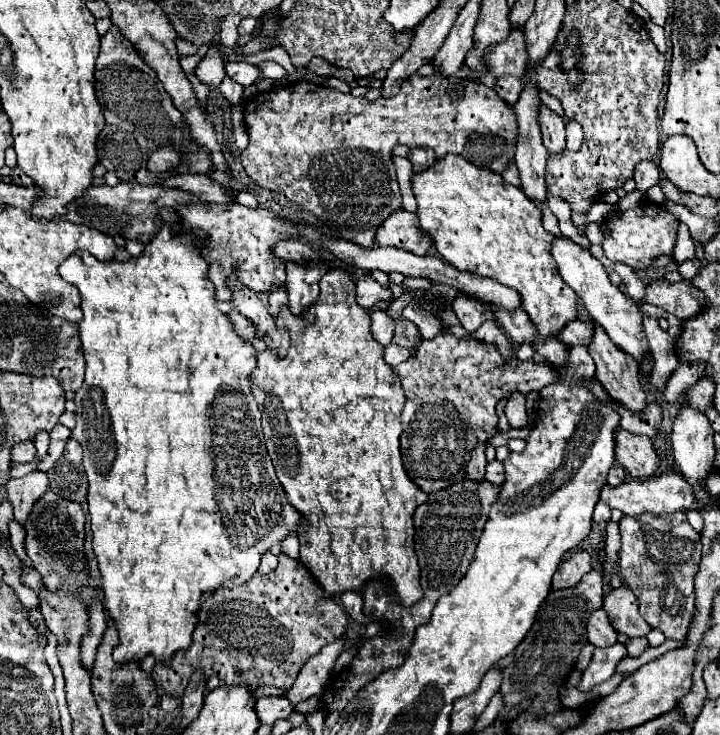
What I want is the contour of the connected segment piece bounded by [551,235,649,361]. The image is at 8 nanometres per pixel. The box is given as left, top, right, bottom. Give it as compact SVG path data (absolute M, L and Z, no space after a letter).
M565 235L555 237L553 247L551 247L551 255L557 261L559 275L563 277L563 281L577 293L577 297L583 301L589 315L607 331L611 341L617 347L621 347L625 353L635 357L637 361L647 357L649 345L647 345L647 339L645 339L645 333L641 327L641 313L637 309L637 303L633 303L633 299L623 295L619 291L619 287L613 287L603 263L599 259L595 259L589 249L573 243Z

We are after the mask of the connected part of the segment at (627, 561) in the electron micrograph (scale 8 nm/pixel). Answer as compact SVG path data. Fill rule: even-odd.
M683 511L667 513L665 517L649 513L623 515L619 531L619 573L639 601L639 613L653 629L665 633L667 639L683 641L695 611L693 577L701 561L701 535L689 525Z

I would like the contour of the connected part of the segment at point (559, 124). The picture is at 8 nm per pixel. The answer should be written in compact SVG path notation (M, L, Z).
M543 103L539 105L537 119L541 125L545 149L549 153L557 153L559 149L565 149L565 123L563 123L563 119Z

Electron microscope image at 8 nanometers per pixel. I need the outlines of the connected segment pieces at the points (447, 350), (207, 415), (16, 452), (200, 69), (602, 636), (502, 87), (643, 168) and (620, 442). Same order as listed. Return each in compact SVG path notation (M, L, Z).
M439 333L435 339L425 339L417 347L417 353L395 367L395 373L401 377L401 385L405 389L405 409L401 413L401 455L403 455L403 467L409 475L409 479L421 487L425 493L435 493L445 487L451 487L455 483L461 483L465 479L465 467L471 459L471 449L477 445L489 441L491 435L497 435L497 413L495 405L501 397L513 393L513 391L541 391L543 387L555 383L559 379L559 373L547 365L547 363L533 363L511 359L505 361L495 347L489 347L485 343L479 343L475 339L457 339L451 333Z
M165 207L159 211L161 229L151 239L151 249L143 249L139 257L131 257L125 263L119 261L99 261L87 251L75 251L61 265L59 273L65 281L73 283L81 293L81 309L83 321L79 323L81 349L87 361L83 387L75 395L77 405L77 425L73 429L73 437L83 447L83 467L89 479L89 521L93 531L93 551L99 559L99 571L105 591L105 609L111 619L117 623L119 645L113 651L113 659L117 663L141 661L147 653L153 653L155 659L169 661L171 653L177 649L185 649L191 643L191 633L197 623L197 607L205 601L205 595L211 595L219 587L235 587L251 579L259 567L261 555L271 549L271 545L281 543L285 537L299 531L305 523L305 517L287 501L287 495L275 475L275 467L265 449L263 429L261 429L261 413L257 407L249 407L251 401L245 397L243 383L249 379L251 371L257 367L257 351L251 343L245 343L243 337L235 331L231 319L217 309L215 287L209 283L209 263L205 261L203 245L209 241L205 231L179 229L181 219L177 211Z
M33 441L29 443L19 443L17 447L13 447L11 451L11 459L17 463L31 463L37 459L37 449L33 445Z
M217 47L209 49L207 55L203 57L203 61L197 65L195 75L197 75L203 83L207 83L207 85L211 85L211 87L217 87L217 85L223 81L223 77L225 77L223 53L221 53Z
M597 609L587 621L587 639L595 647L609 647L617 641L617 631L611 627L607 611Z
M503 75L503 77L499 77L497 83L495 83L495 91L497 91L497 95L499 95L501 99L505 99L509 105L515 105L517 99L519 99L519 95L521 95L521 91L523 91L523 85L521 85L521 81L519 81L517 77L513 77L513 75Z
M645 161L641 165L635 167L635 173L633 173L633 179L637 183L637 189L647 195L647 189L653 187L653 185L659 185L659 179L661 179L661 171L657 167L657 163L653 161Z
M617 427L617 431L613 433L613 441L615 441L615 461L621 463L631 477L643 479L655 473L657 453L649 437L633 435Z

